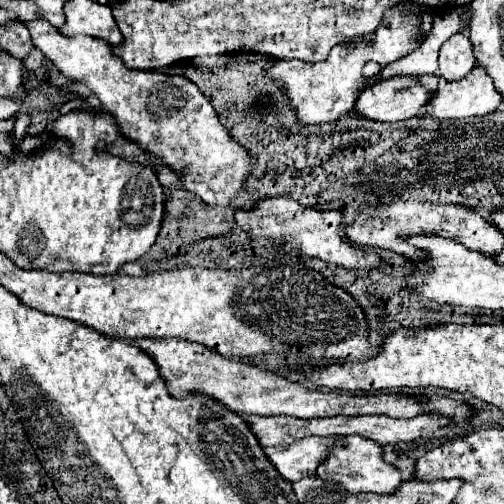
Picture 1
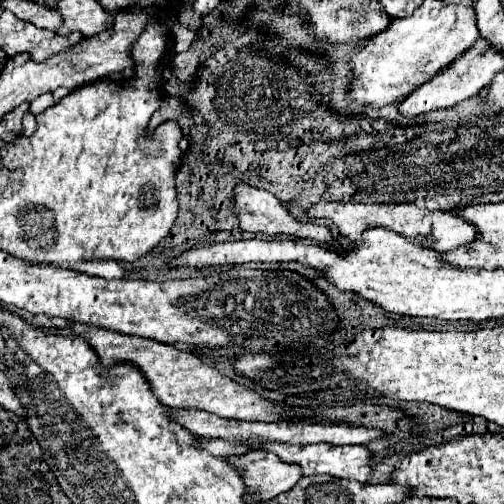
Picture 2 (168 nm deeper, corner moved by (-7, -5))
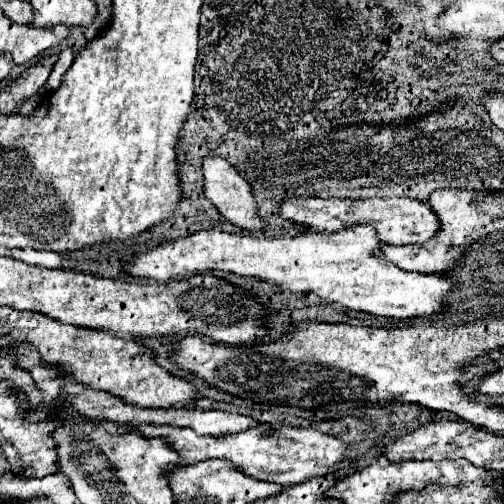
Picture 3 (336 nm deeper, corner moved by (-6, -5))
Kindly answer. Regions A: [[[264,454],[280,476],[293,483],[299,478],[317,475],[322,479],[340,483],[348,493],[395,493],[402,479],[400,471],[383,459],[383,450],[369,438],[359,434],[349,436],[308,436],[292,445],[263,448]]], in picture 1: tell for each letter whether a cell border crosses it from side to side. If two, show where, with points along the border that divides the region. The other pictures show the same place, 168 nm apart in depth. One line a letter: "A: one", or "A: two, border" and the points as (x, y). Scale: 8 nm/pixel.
A: two, border (339, 437), (317, 465), (317, 474)

